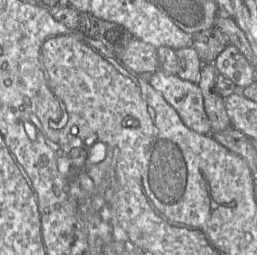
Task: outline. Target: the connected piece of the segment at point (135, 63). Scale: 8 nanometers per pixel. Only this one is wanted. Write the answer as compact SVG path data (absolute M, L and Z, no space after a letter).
M138 38L132 39L118 58L122 64L137 74L154 73L159 69L157 48Z

